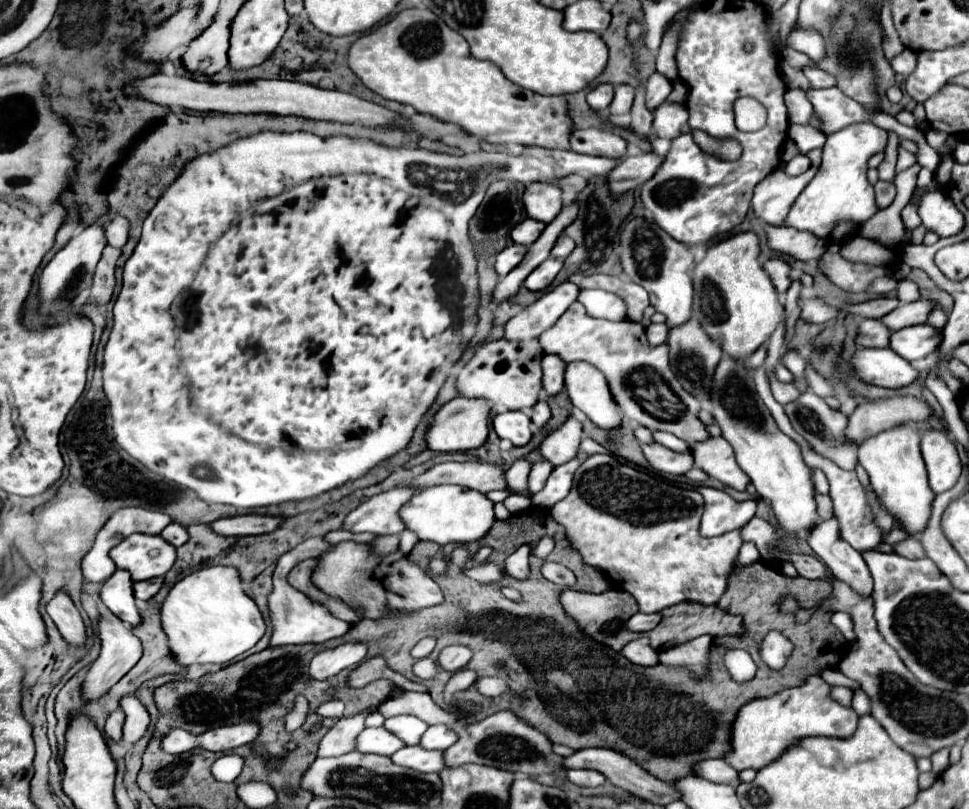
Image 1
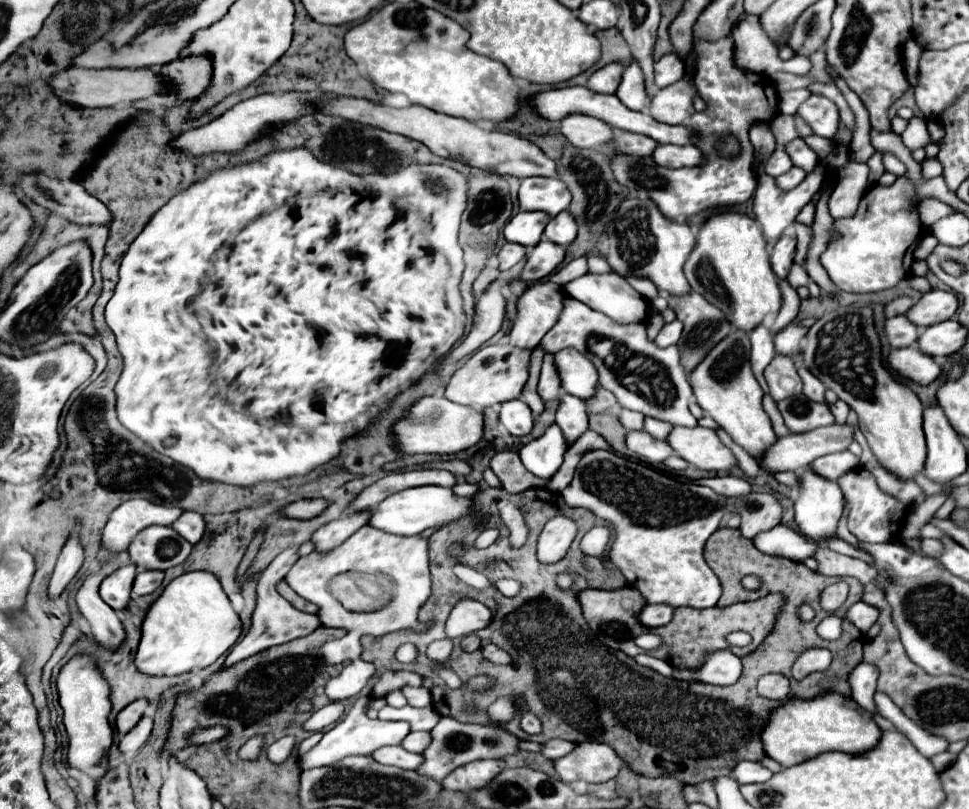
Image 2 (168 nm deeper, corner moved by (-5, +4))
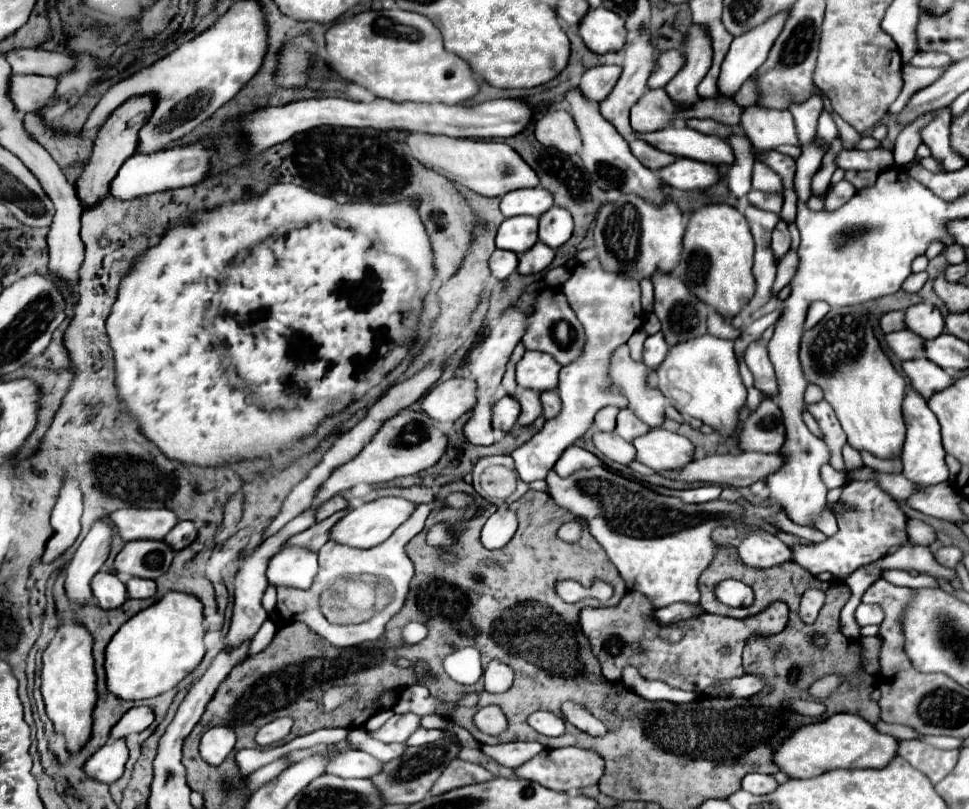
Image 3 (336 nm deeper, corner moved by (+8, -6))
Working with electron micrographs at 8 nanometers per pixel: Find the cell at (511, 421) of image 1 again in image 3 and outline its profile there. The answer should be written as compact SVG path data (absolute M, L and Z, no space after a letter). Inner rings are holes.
M503 397L493 405L493 429L509 433L519 417L519 403L515 397Z

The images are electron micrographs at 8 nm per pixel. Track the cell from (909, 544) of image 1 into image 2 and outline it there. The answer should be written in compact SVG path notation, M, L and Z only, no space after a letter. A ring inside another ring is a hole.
M922 539L922 551L924 551L928 557L938 559L938 555L942 555L942 551L944 551L944 545L942 545L942 541L938 541L938 539Z

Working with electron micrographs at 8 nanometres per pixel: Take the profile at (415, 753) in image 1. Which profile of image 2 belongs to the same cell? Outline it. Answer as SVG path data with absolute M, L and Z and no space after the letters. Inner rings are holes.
M400 745L382 747L382 749L378 749L370 755L374 757L374 761L380 761L382 765L394 765L394 767L400 767L400 769L416 769L422 763L422 755L410 753L410 751L402 749Z

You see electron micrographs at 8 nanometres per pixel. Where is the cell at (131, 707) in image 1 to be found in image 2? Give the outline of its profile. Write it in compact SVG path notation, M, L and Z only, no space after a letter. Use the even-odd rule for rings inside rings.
M146 713L146 715L140 719L140 723L138 723L132 731L128 731L126 735L122 735L122 737L120 737L120 743L118 743L120 753L132 753L132 751L138 751L138 749L146 743L146 739L148 739L148 735L150 735L152 723L154 723L152 715Z

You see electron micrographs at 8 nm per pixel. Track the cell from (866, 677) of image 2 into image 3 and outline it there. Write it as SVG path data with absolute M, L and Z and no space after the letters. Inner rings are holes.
M877 721L877 723L873 723L875 725L875 729L879 731L879 733L885 733L885 735L891 735L891 737L895 737L895 739L915 739L915 737L919 737L919 733L915 733L915 731L911 731L911 727L905 727L905 725L891 725L891 723L885 723L885 721Z

